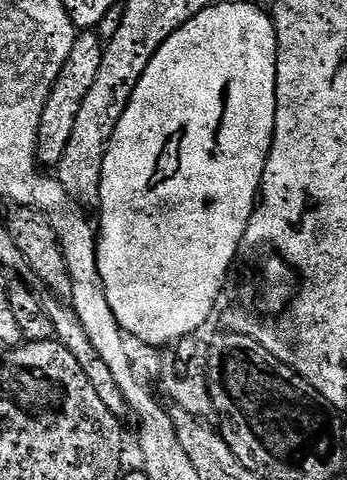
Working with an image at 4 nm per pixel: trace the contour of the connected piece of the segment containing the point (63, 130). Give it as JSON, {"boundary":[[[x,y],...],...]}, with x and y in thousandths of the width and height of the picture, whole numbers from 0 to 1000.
{"boundary":[[[268,65],[225,67],[205,98],[205,115],[193,115],[193,131],[182,148],[170,148],[170,165],[141,194],[135,215],[124,223],[124,240],[112,248],[110,346],[161,348],[182,331],[182,315],[193,315],[193,298],[205,298],[205,273],[216,273],[216,240],[228,240],[228,223],[239,223],[239,206],[251,206],[251,190],[262,190],[262,173],[274,173],[274,156],[285,156],[297,85],[288,85],[280,73]]]}

